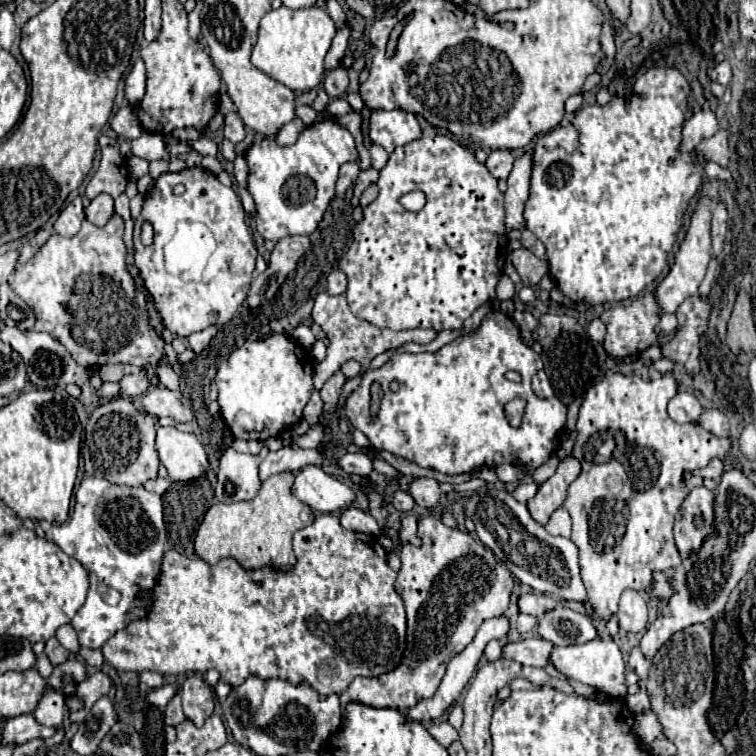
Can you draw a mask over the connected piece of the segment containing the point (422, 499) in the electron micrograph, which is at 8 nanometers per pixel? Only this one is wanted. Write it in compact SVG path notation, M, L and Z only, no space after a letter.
M418 477L418 479L412 479L408 487L410 487L408 491L414 497L414 501L416 501L418 507L432 509L432 507L438 505L438 499L440 499L438 481L428 479L428 477Z

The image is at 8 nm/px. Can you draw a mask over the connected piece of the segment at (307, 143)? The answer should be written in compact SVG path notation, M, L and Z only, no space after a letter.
M322 119L308 125L298 141L288 147L278 147L270 139L256 135L254 145L246 151L248 161L248 191L256 203L256 229L264 239L278 241L288 235L310 235L318 227L334 199L338 169L344 163L358 161L358 151L352 133L336 123Z

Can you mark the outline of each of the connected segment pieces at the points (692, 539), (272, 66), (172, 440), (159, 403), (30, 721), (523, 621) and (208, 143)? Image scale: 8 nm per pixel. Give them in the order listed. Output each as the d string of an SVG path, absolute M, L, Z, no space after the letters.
M706 487L692 489L690 495L682 501L674 523L674 539L682 557L698 549L702 545L702 539L706 539L710 533L710 527L714 523L712 505L714 493Z
M282 5L268 11L260 21L258 41L252 49L252 65L292 91L310 91L322 81L324 55L328 53L334 35L336 25L324 9L310 7L292 11Z
M158 427L156 451L174 483L206 477L210 471L208 455L192 433L182 433L174 427Z
M162 385L148 389L140 405L142 405L142 411L154 417L172 417L182 423L194 421L190 399L185 398L180 391L170 391Z
M22 713L4 723L2 743L26 743L30 739L48 739L54 735L56 728L44 727L34 719L32 713Z
M520 613L518 615L518 623L516 623L516 627L518 627L518 633L528 633L528 631L532 631L534 627L536 627L536 623L538 623L538 619L534 619L532 615L524 615L524 613Z
M202 137L196 141L184 141L182 143L189 146L194 151L198 151L203 156L216 156L218 153L216 143L209 138Z

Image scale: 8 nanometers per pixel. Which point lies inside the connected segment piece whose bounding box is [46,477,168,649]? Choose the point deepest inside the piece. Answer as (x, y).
(118, 533)

